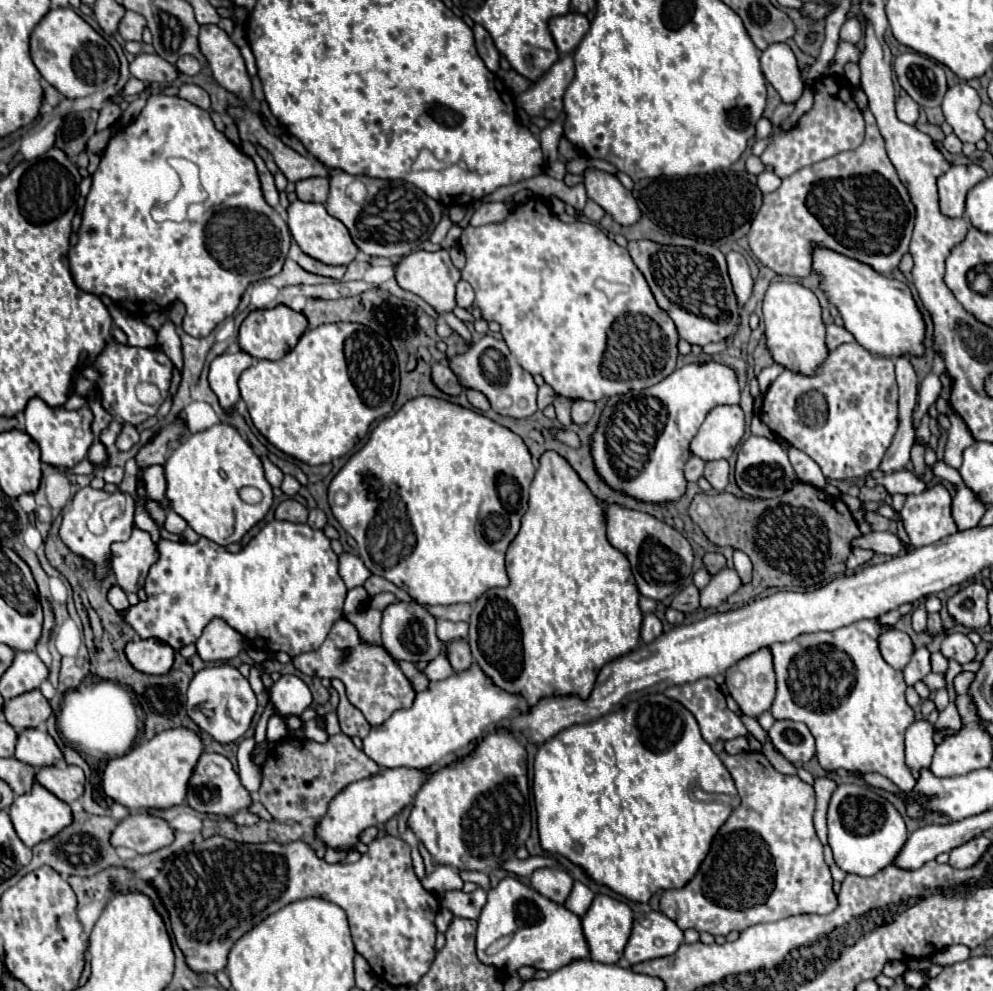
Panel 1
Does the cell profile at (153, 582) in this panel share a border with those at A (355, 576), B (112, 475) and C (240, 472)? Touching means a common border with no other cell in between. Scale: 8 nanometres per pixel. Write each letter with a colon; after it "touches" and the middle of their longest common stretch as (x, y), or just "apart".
A: touches (340, 574)
B: apart
C: touches (213, 541)

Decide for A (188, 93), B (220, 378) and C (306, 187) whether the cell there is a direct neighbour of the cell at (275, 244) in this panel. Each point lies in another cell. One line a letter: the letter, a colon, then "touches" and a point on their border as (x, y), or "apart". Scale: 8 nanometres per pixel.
A: touches (193, 103)
B: apart
C: apart

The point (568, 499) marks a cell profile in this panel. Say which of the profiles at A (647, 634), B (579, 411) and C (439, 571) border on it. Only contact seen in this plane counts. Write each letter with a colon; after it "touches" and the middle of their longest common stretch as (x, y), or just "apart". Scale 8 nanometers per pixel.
A: touches (640, 628)
B: apart
C: touches (517, 533)

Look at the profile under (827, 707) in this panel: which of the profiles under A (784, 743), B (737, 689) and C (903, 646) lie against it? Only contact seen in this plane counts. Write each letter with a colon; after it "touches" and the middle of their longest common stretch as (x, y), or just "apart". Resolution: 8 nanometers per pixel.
A: touches (806, 727)
B: touches (775, 677)
C: touches (882, 656)

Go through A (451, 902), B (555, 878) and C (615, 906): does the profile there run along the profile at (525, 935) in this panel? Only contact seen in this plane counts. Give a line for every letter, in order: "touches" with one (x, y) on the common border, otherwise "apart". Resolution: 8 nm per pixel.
A: touches (483, 905)
B: touches (545, 895)
C: touches (583, 937)

